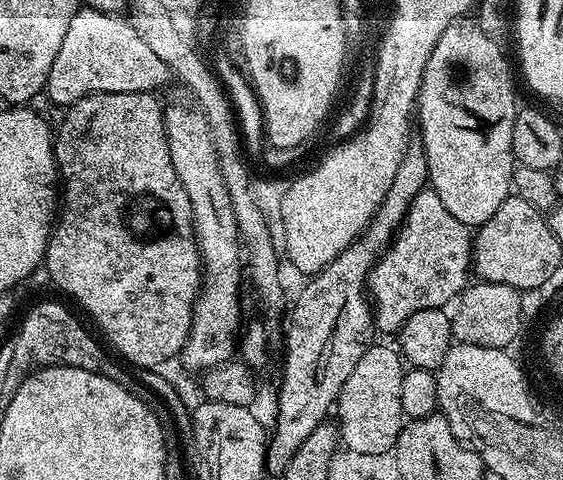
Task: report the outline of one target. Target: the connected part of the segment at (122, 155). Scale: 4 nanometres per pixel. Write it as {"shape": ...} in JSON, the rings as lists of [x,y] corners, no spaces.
{"shape":[[[112,89],[109,93],[92,93],[72,103],[62,112],[63,120],[54,132],[55,166],[61,180],[61,210],[51,229],[51,240],[47,242],[45,271],[47,275],[68,295],[76,299],[91,314],[91,319],[103,330],[102,338],[115,346],[116,356],[124,355],[128,364],[136,363],[136,368],[162,368],[166,359],[182,352],[187,340],[187,330],[191,327],[191,307],[199,296],[199,285],[203,277],[203,265],[199,262],[199,250],[195,244],[195,230],[191,224],[191,202],[181,181],[177,181],[177,169],[173,169],[173,157],[169,153],[167,124],[164,104],[155,100],[154,94],[130,89]]]}

